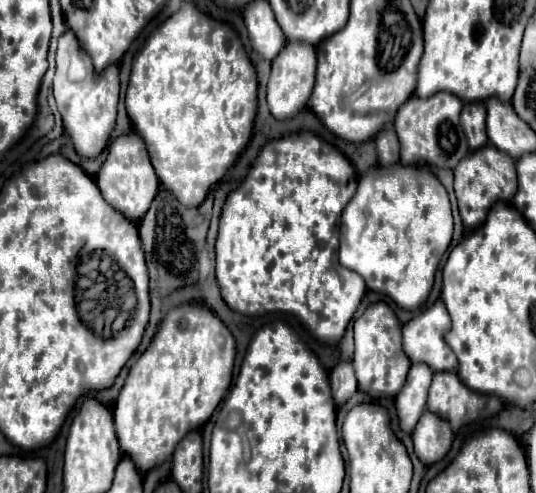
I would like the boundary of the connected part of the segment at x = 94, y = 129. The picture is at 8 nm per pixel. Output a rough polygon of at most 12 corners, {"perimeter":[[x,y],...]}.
{"perimeter":[[73,32],[59,38],[53,96],[77,154],[115,128],[119,68],[95,76]]}

